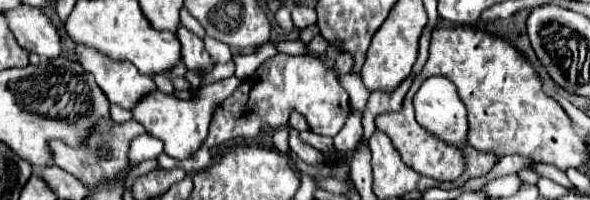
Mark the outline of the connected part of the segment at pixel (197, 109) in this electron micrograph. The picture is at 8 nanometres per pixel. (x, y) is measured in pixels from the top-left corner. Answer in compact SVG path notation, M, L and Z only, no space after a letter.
M231 76L231 78L225 78L217 84L211 84L211 86L205 86L197 96L189 98L189 100L181 100L177 96L169 96L169 94L163 94L161 90L151 90L147 92L133 108L131 108L131 114L133 114L133 120L141 122L145 126L145 130L163 140L165 142L165 154L173 156L173 158L189 158L193 152L199 150L199 146L203 144L203 140L207 138L207 128L209 128L209 122L211 122L211 114L213 114L213 108L229 98L239 86L243 84L241 78L237 76Z

